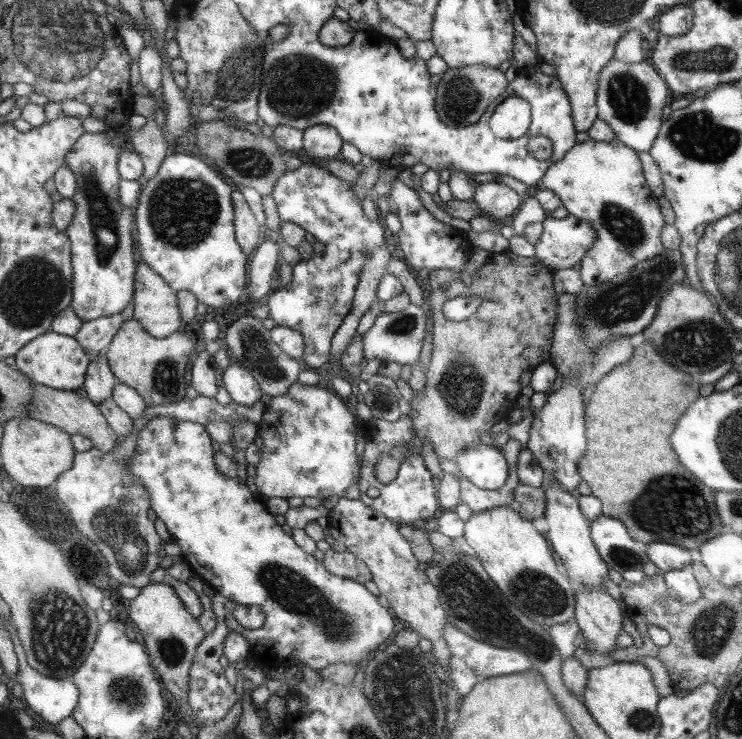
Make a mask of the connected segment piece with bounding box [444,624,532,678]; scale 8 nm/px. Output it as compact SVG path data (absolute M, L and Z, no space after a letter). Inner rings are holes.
M447 624L444 636L451 652L462 658L479 678L516 674L532 667L530 659L523 652L486 644L451 624Z

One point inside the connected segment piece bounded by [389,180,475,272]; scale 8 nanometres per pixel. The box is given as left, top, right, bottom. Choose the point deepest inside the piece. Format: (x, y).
(425, 242)

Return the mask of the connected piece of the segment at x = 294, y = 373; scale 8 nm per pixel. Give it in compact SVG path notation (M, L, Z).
M243 314L234 318L226 330L225 343L232 350L232 357L236 358L238 365L249 369L259 381L260 388L268 396L282 396L298 380L300 364L298 360L288 356L279 346L274 344L271 330L262 325L262 321L252 315Z

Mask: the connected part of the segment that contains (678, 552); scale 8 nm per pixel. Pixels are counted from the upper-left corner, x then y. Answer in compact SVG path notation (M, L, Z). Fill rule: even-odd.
M652 542L646 545L649 561L658 567L664 574L672 570L686 567L692 562L692 554L682 546L676 544L664 544L664 542Z

